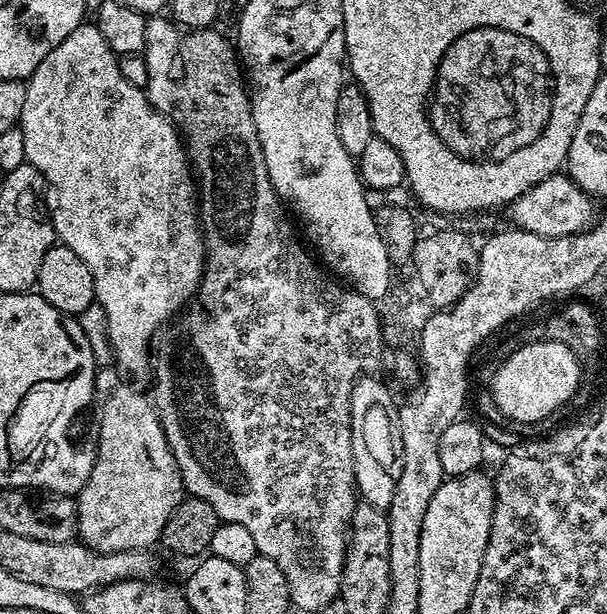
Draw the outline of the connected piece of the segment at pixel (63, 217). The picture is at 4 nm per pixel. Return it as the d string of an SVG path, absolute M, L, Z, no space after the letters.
M95 24L73 28L73 32L69 32L69 36L65 36L65 40L61 40L61 44L57 44L57 48L53 48L53 52L49 52L41 64L37 64L25 85L25 108L21 108L17 129L21 136L25 136L26 163L37 168L46 182L46 207L55 229L55 237L62 245L73 248L73 252L85 260L89 272L93 272L95 301L98 309L103 309L103 318L107 321L107 342L115 353L114 365L127 376L143 374L146 370L148 373L153 366L153 343L157 335L198 295L199 281L203 279L205 269L203 231L199 225L197 205L197 178L193 173L191 159L187 156L187 147L174 124L147 98L146 89L135 87L122 76L117 55Z

